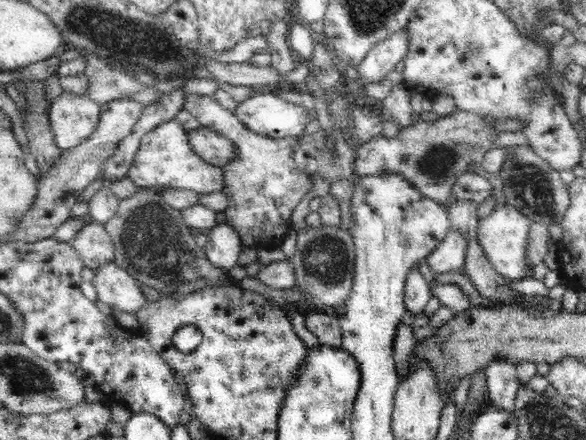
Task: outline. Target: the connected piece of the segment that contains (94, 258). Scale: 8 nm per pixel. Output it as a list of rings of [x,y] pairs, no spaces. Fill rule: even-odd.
[[[85,224],[70,242],[89,269],[99,269],[114,261],[114,243],[104,224]]]

